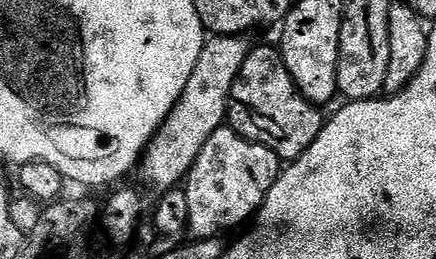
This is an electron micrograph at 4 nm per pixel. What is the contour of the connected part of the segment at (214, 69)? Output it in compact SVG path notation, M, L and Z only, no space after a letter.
M211 35L204 40L201 59L197 59L197 67L193 67L193 75L189 75L185 91L148 143L141 158L144 175L159 188L159 191L176 188L186 178L193 163L197 163L201 147L209 143L209 139L218 129L224 128L232 102L233 83L253 48L252 42L249 43L247 40L248 38L243 35L237 37Z

